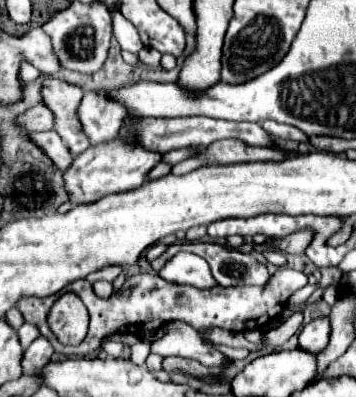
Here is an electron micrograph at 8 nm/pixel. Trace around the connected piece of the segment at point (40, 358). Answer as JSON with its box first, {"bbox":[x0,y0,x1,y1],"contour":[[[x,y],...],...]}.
{"bbox":[21,336,53,374],"contour":[[[39,336],[37,340],[31,342],[31,346],[25,350],[25,354],[21,358],[23,374],[33,374],[35,370],[41,370],[43,366],[47,366],[51,356],[53,356],[51,344],[43,336]]]}

